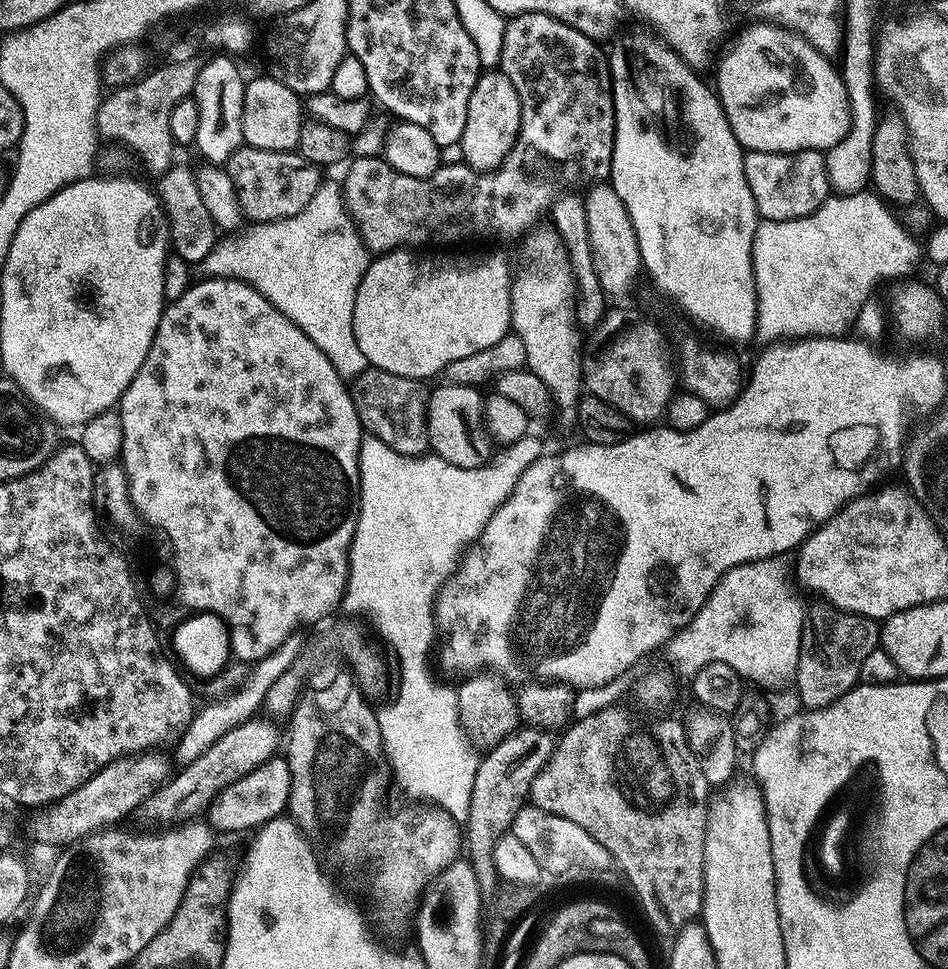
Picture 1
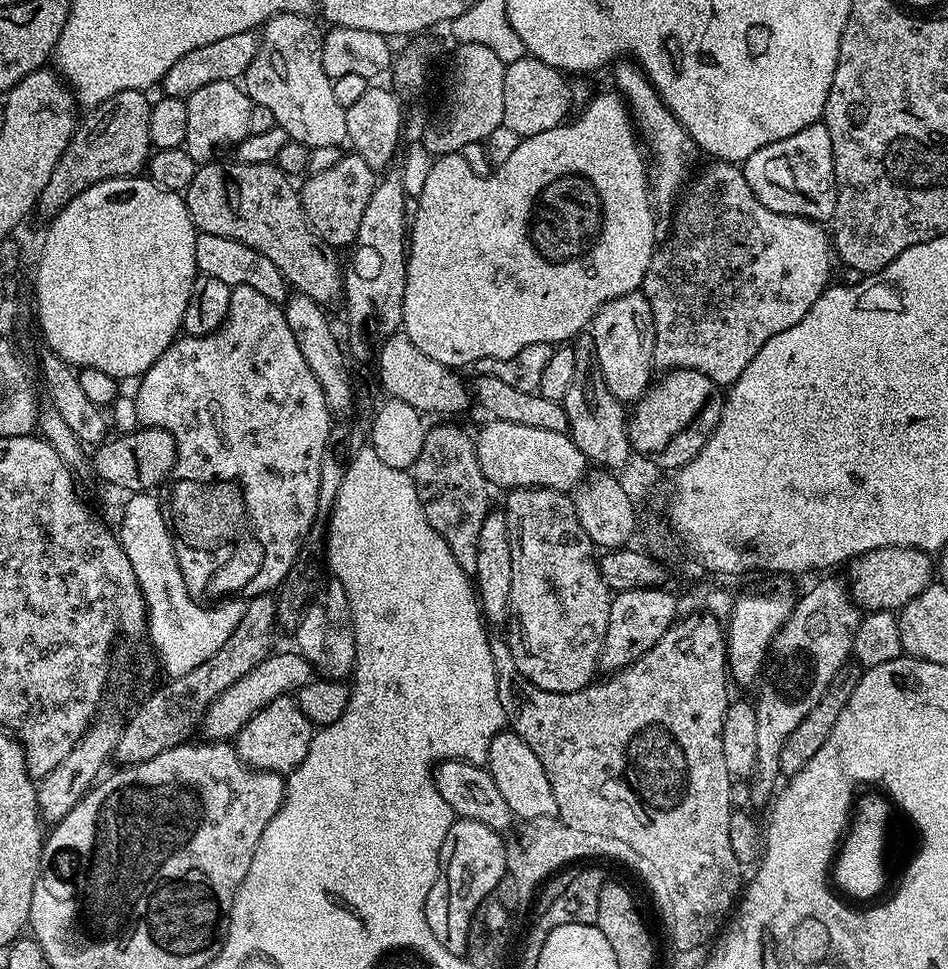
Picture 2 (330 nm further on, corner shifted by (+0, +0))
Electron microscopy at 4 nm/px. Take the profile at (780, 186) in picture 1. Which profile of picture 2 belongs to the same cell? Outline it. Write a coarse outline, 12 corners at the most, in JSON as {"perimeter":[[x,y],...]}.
{"perimeter":[[811,124],[743,161],[750,190],[783,216],[831,221],[830,134]]}

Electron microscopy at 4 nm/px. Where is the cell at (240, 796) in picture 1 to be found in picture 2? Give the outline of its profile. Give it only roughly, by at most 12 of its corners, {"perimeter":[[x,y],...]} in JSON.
{"perimeter":[[291,695],[274,698],[234,737],[244,764],[287,774],[314,725]]}

